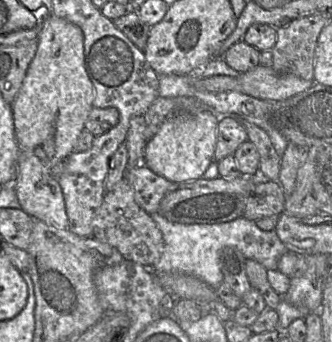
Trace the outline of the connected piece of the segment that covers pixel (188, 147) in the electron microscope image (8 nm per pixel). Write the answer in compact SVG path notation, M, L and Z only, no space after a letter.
M210 111L171 116L147 142L143 163L171 182L181 183L202 178L208 166L214 161L217 127L218 118Z

